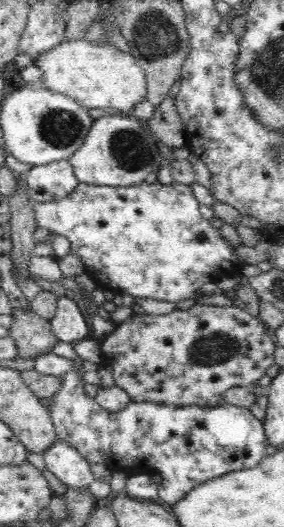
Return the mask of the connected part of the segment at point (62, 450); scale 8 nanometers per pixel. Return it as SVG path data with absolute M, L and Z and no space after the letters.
M55 440L47 450L41 452L47 468L69 488L89 488L89 484L95 480L91 474L91 468L81 452L77 448L73 448L69 442L65 440Z

